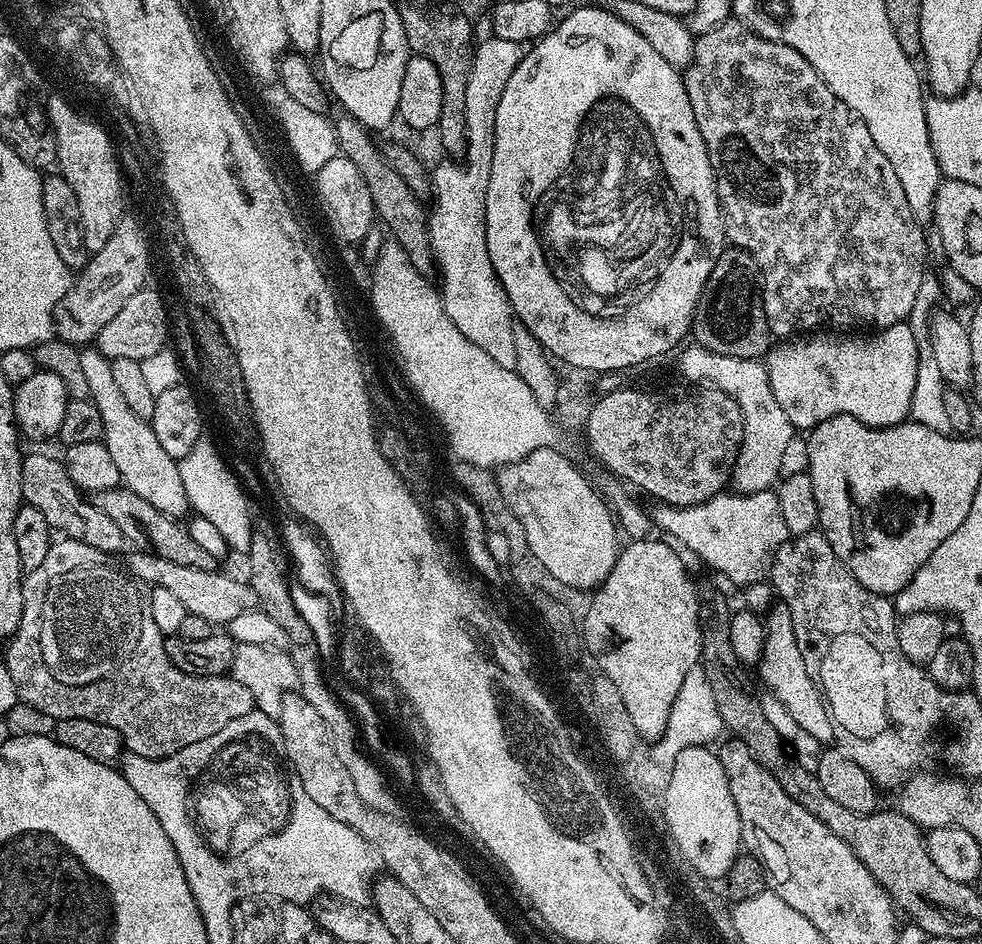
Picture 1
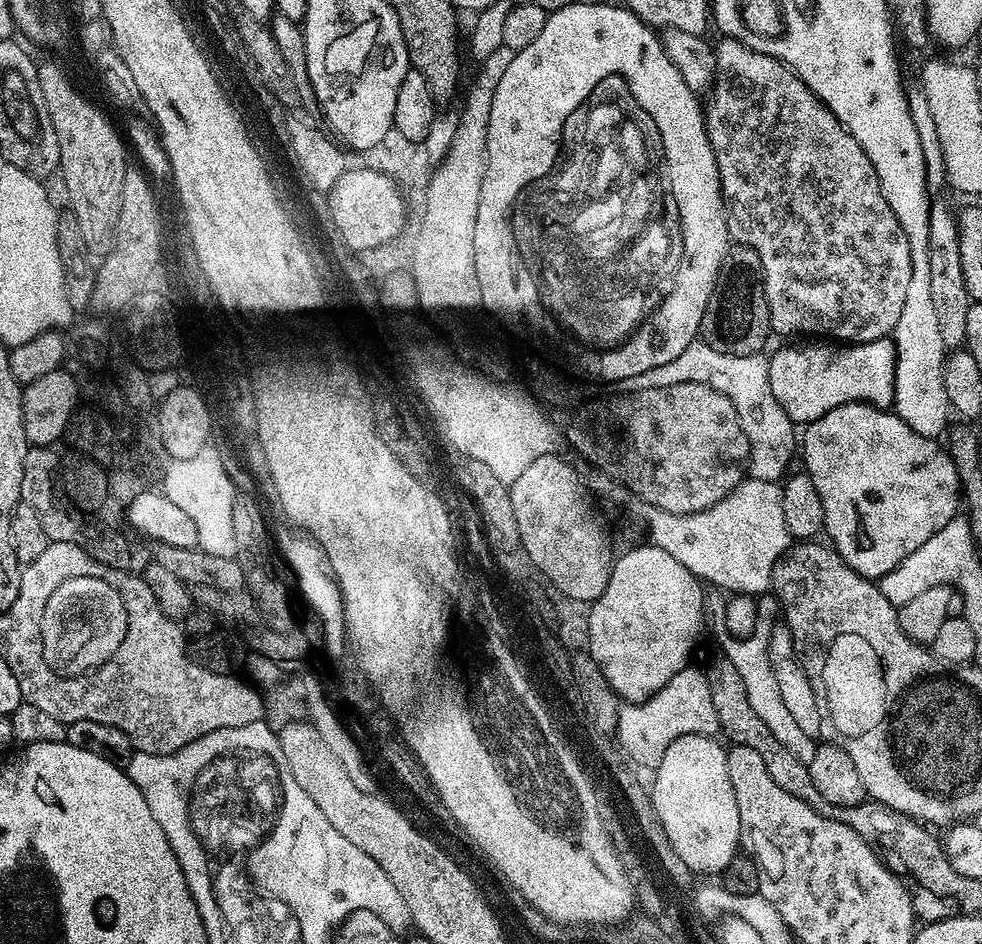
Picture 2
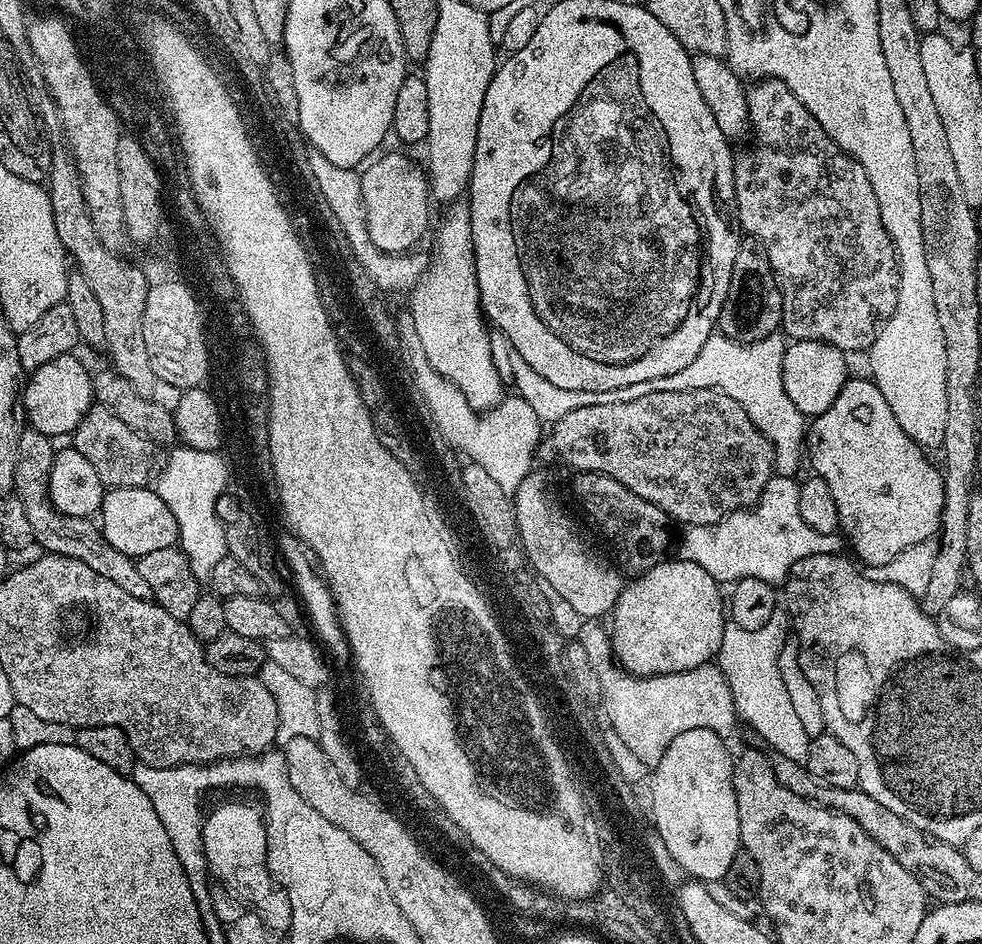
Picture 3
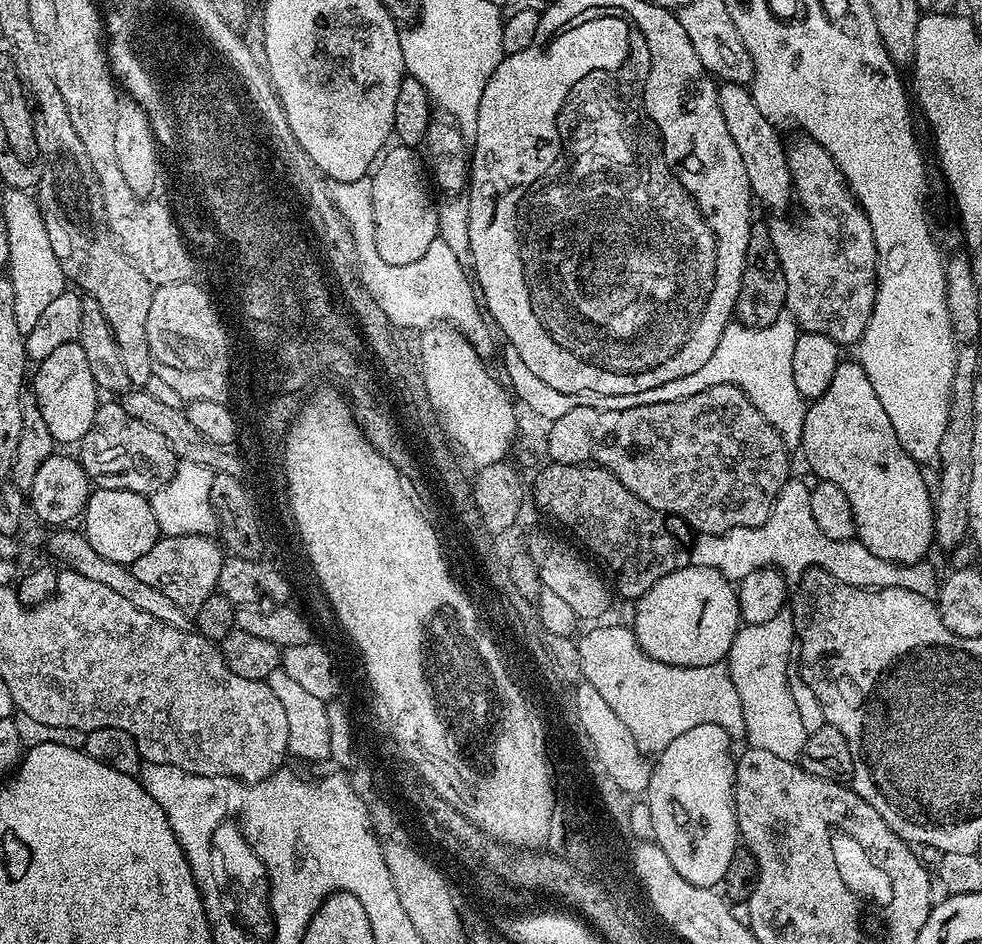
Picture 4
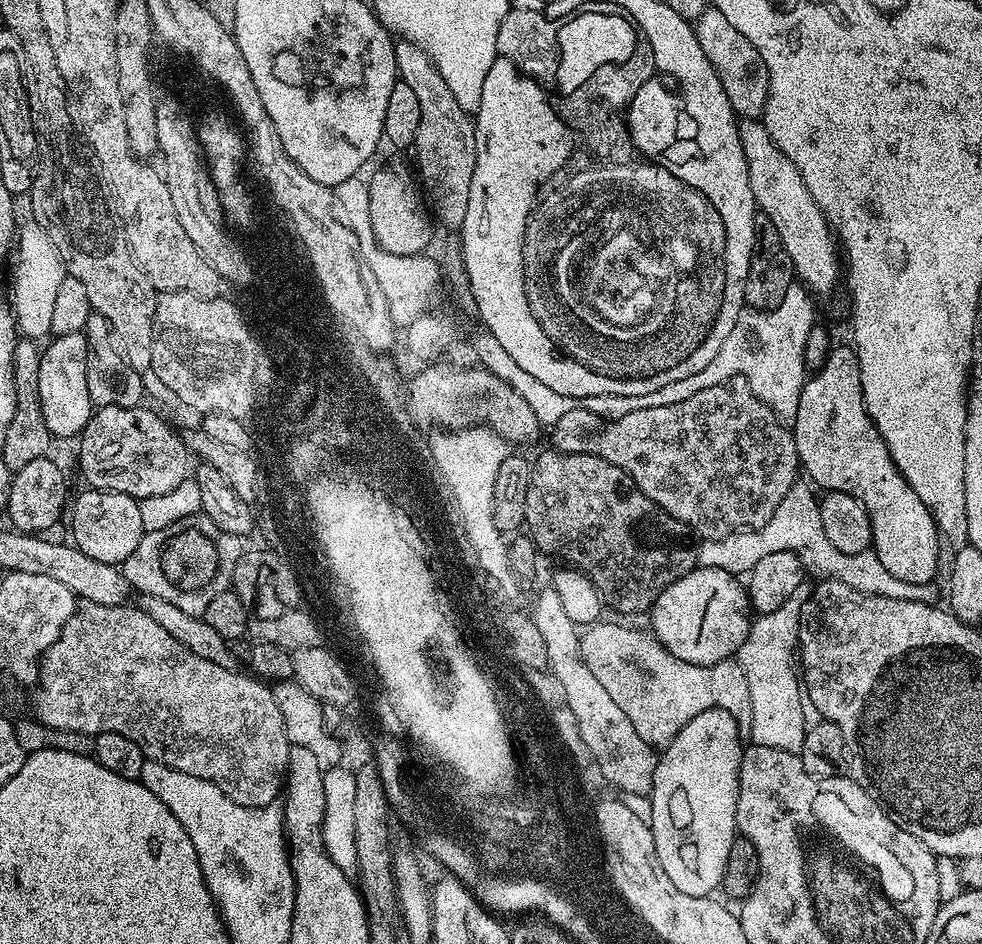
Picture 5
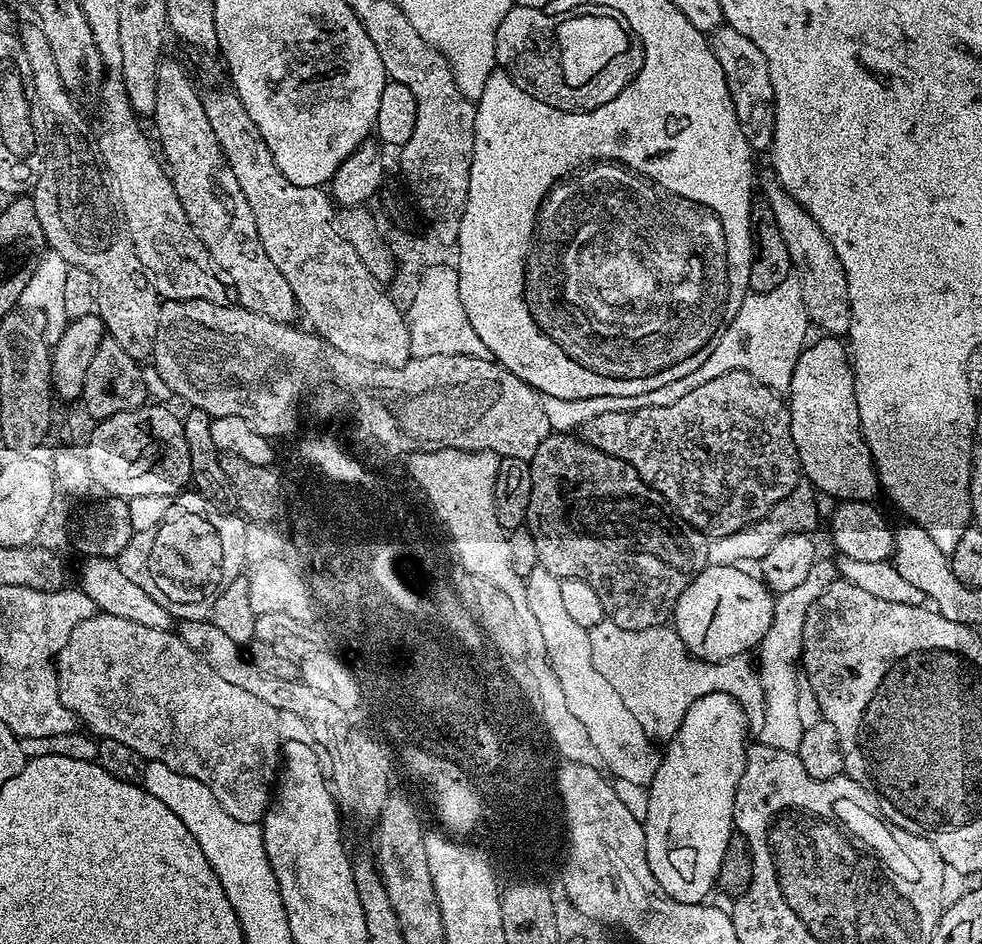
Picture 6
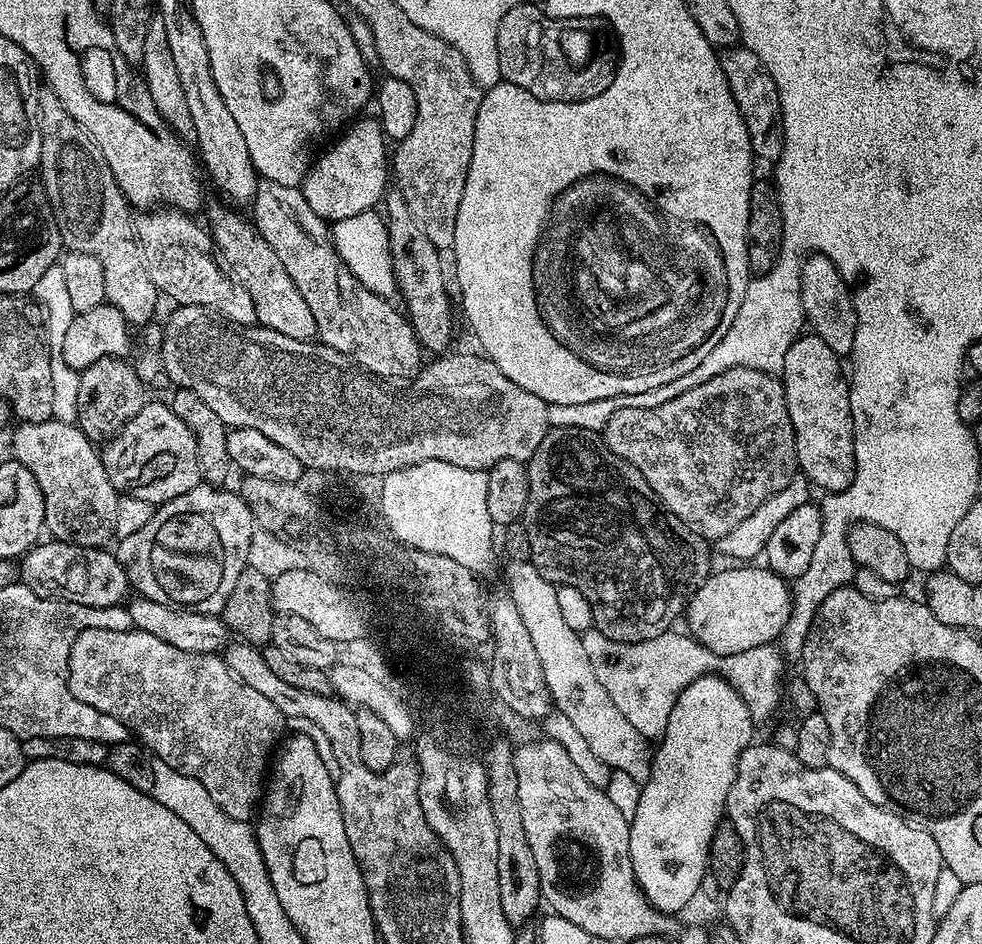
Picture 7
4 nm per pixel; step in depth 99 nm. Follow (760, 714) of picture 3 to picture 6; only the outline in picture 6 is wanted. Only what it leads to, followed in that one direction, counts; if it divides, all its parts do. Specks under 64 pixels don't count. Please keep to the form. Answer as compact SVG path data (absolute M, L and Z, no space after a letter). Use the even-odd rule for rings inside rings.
M817 558L803 582L775 597L774 616L758 649L758 671L764 695L764 721L758 740L766 746L774 746L774 750L795 753L798 742L802 742L806 720L800 717L800 684L796 681L801 663L802 622L806 622L806 610L810 610L812 603L825 592L826 586L833 584L837 578L837 561Z

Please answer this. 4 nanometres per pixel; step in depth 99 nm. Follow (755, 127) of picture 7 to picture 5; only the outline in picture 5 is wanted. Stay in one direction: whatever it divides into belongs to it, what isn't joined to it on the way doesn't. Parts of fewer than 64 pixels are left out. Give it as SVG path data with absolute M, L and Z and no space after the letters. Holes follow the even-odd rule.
M709 6L694 22L698 46L702 46L702 54L710 58L710 66L718 74L718 82L722 82L722 90L726 90L726 98L730 98L730 106L740 118L760 118L764 115L764 107L768 101L768 71L766 62L750 46L750 41L731 24L722 14L722 10Z

